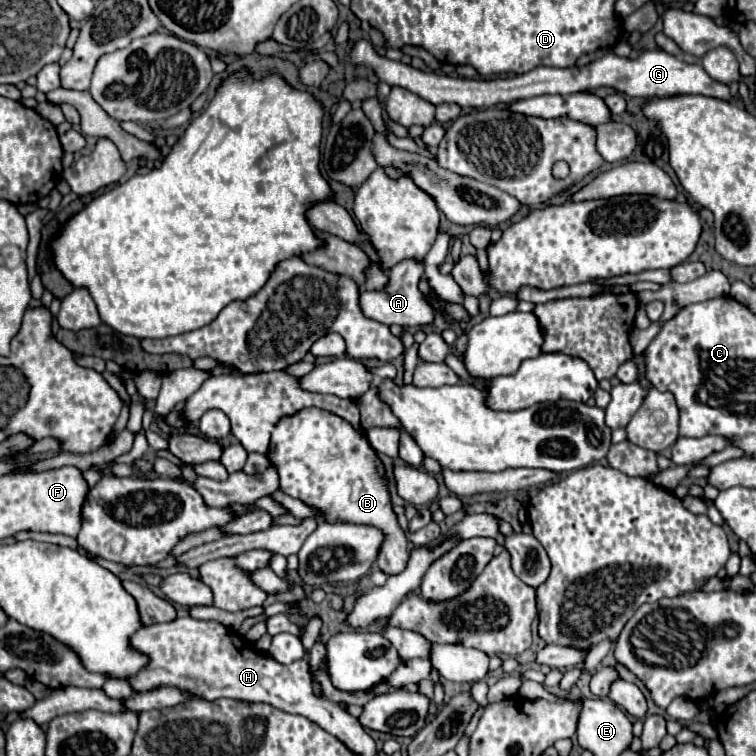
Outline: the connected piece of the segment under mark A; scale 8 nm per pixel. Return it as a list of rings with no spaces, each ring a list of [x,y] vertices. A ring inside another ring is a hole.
[[[398,262],[388,270],[388,284],[382,290],[360,290],[360,310],[366,318],[382,322],[386,326],[400,324],[402,328],[432,324],[436,312],[418,290],[418,282],[424,276],[424,262]]]

